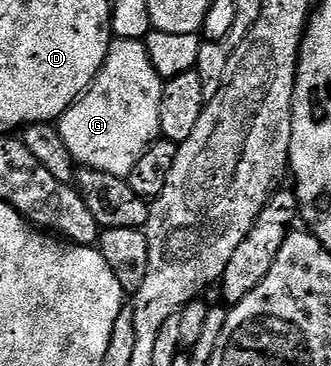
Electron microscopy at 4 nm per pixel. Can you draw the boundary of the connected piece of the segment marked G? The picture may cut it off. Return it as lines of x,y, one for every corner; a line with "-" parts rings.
117,37
113,41
112,51
106,56
103,68
88,91
58,119
60,135
62,140
66,140
66,148
70,148
73,159
81,167
127,179
134,164
138,164
148,147
161,137
160,105
164,95
164,83
165,79
155,70
150,52
143,41

